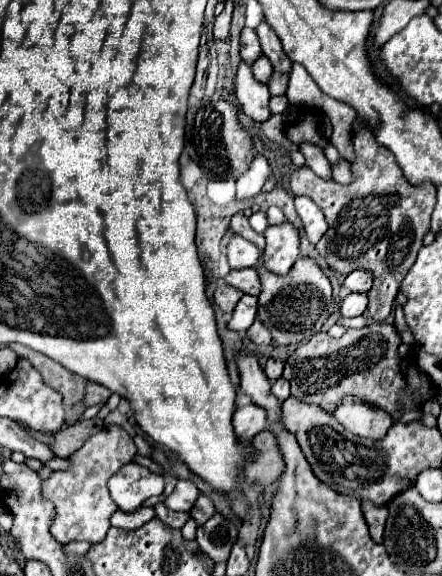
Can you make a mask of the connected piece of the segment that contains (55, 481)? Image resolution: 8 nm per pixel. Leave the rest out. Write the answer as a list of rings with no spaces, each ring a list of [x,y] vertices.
[[[109,425],[109,429],[101,429],[93,439],[89,439],[75,455],[71,457],[73,467],[67,471],[55,471],[47,481],[43,481],[43,495],[51,499],[57,507],[57,517],[51,525],[51,535],[59,543],[69,541],[89,541],[101,543],[111,527],[109,517],[115,513],[117,505],[111,501],[107,481],[121,469],[125,463],[133,461],[137,447],[125,429],[117,425]]]

